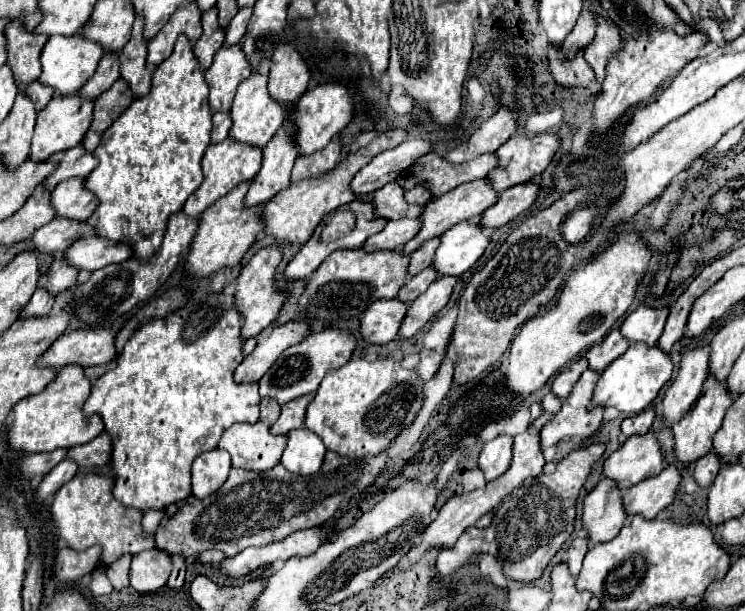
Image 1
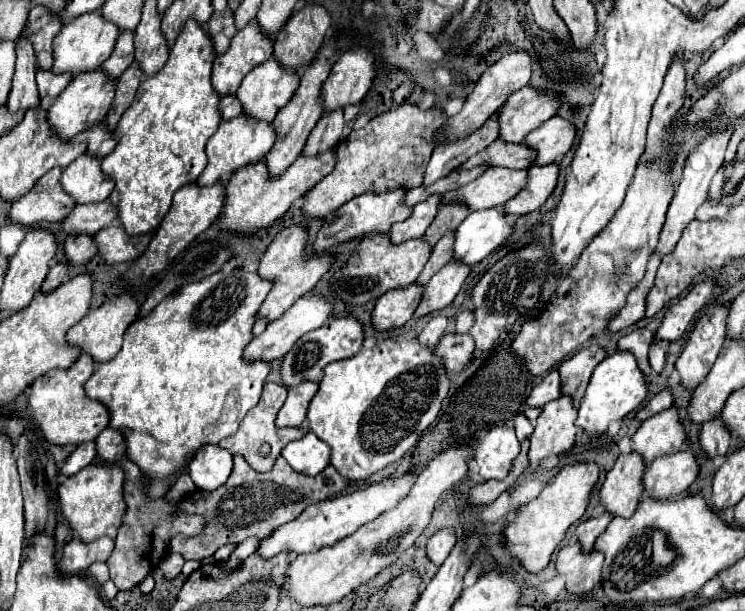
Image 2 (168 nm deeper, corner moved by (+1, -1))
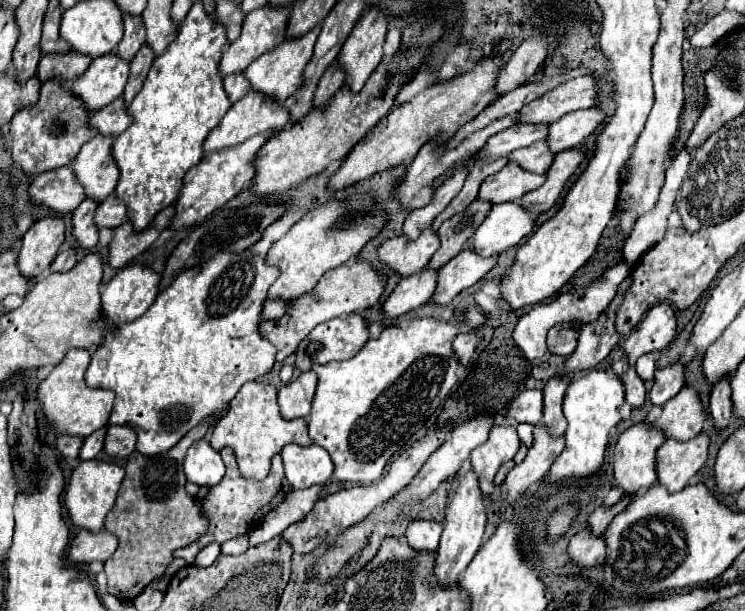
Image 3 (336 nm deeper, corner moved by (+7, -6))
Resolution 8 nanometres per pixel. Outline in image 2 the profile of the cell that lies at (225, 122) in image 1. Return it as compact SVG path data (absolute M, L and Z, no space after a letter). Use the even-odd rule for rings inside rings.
M223 96L221 98L221 114L223 114L223 120L229 120L229 118L237 116L239 112L243 112L243 106L241 106L239 98L235 98L235 96Z

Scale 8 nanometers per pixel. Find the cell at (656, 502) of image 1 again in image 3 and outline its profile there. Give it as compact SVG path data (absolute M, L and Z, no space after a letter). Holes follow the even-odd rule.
M705 433L689 441L667 439L659 447L655 461L659 485L667 487L669 493L677 493L685 489L689 485L689 479L705 465L707 445L709 445L709 437Z

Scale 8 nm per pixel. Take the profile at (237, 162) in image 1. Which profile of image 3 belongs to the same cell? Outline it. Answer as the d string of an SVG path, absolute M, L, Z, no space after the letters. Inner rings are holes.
M249 91L243 99L239 99L235 105L231 105L231 109L225 113L225 117L221 119L221 123L209 133L207 141L203 143L203 157L227 149L227 147L237 147L241 145L245 139L251 139L253 135L263 135L263 133L279 133L289 125L289 113L285 111L283 105L273 105L269 101L265 101L259 93Z

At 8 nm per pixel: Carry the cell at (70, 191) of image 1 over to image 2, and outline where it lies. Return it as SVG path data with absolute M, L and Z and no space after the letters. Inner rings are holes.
M83 154L73 160L61 176L61 184L67 194L75 198L77 204L103 202L109 198L115 182L103 174L101 158Z

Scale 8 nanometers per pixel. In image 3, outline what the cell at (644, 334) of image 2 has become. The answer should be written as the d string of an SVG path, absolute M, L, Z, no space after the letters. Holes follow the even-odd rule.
M613 363L611 367L625 383L625 401L631 407L641 407L645 403L645 387L643 387L643 379L637 375L635 367L629 363Z

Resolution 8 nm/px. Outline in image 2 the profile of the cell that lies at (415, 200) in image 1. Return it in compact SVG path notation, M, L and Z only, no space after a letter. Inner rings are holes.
M499 110L487 118L487 122L473 134L453 140L453 142L443 142L441 146L435 148L431 162L427 166L423 184L433 184L437 178L447 176L451 170L459 168L463 162L467 162L473 154L485 150L493 140L499 136Z

